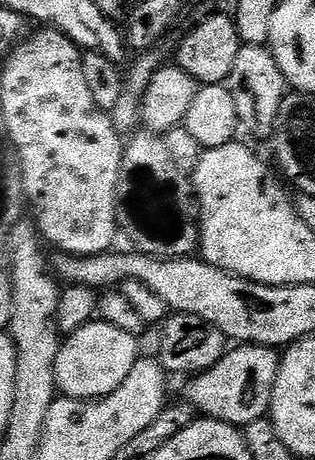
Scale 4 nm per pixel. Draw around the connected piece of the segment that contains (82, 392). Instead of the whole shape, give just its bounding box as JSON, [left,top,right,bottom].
[56,320,142,400]

